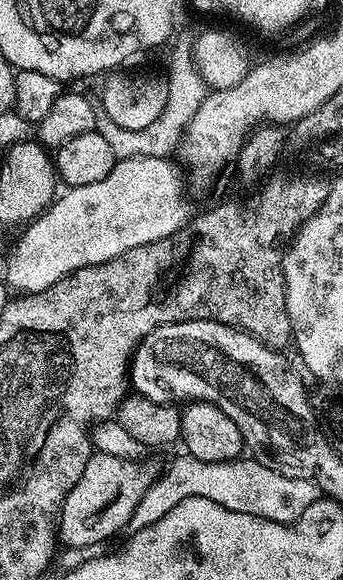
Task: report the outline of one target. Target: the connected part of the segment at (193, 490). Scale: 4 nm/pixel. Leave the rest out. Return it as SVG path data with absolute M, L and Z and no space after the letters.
M190 456L182 457L173 459L171 467L160 478L158 475L145 496L141 496L141 504L133 508L133 516L127 525L128 535L137 534L157 524L163 516L173 512L177 504L190 498L213 500L213 504L221 504L221 508L229 508L233 512L257 516L270 522L286 523L302 518L305 508L321 498L317 484L309 480L297 480L293 476L281 476L281 472L273 472L273 468L265 468L254 460L206 462Z

